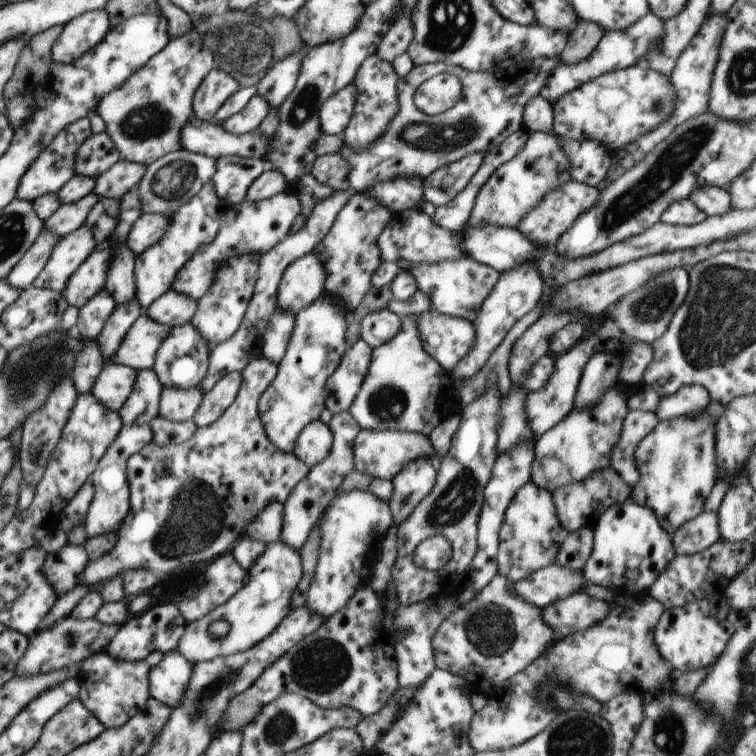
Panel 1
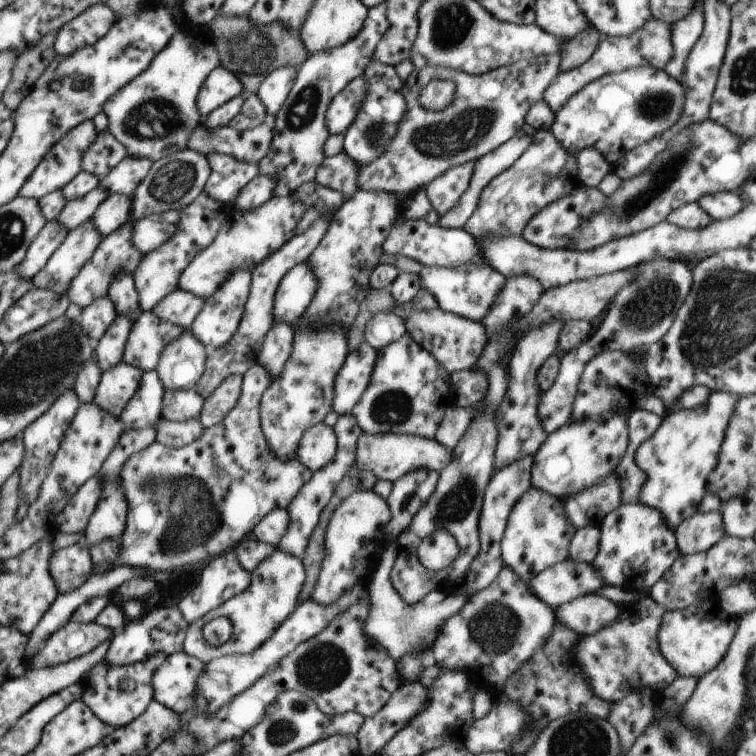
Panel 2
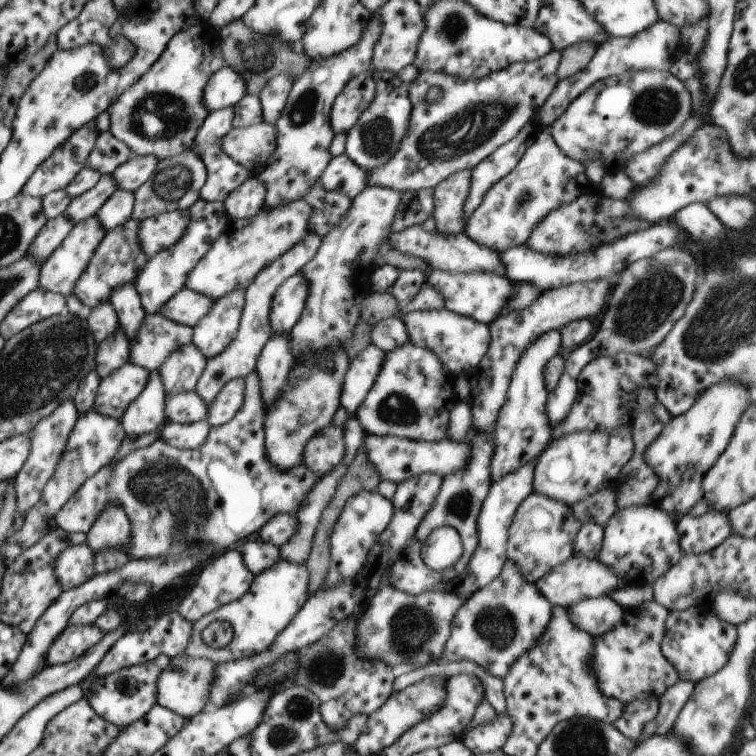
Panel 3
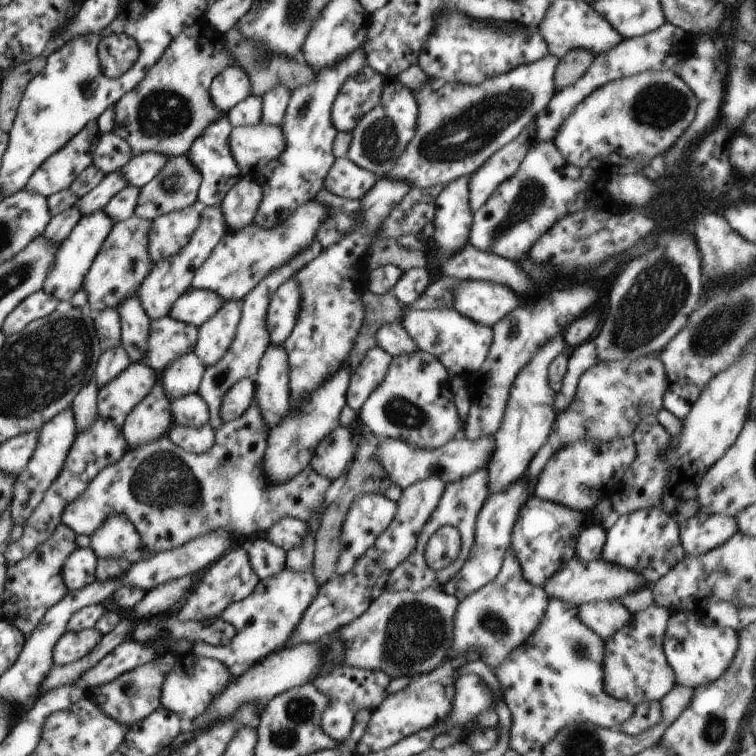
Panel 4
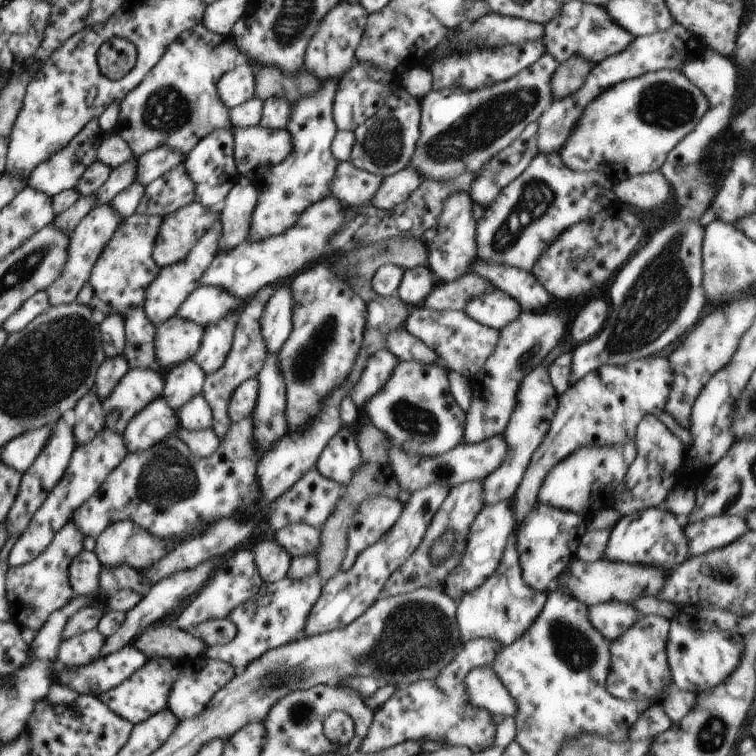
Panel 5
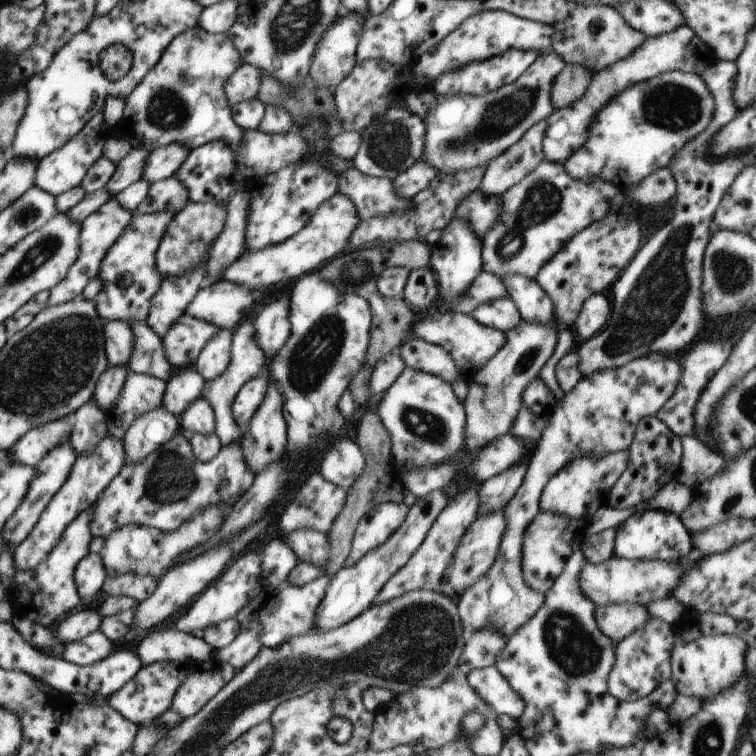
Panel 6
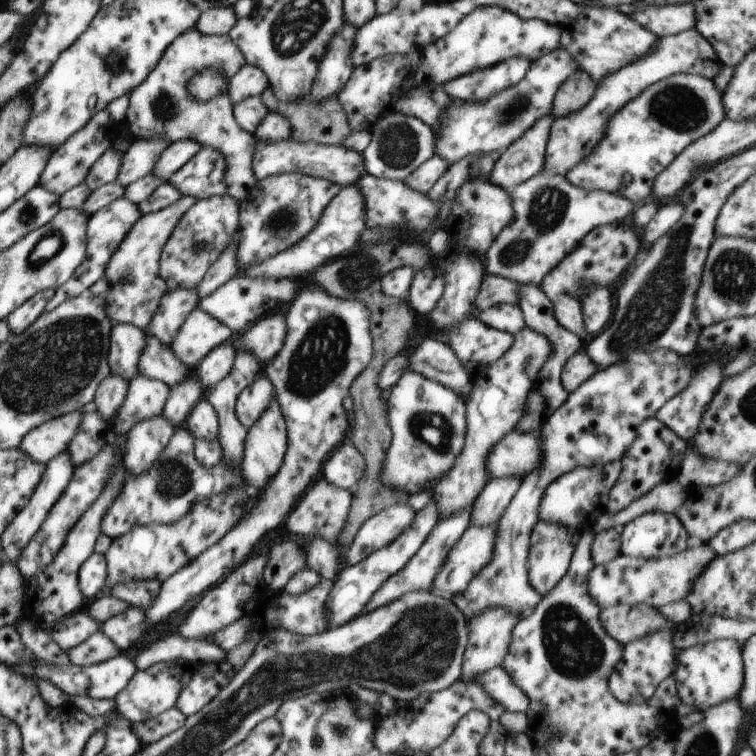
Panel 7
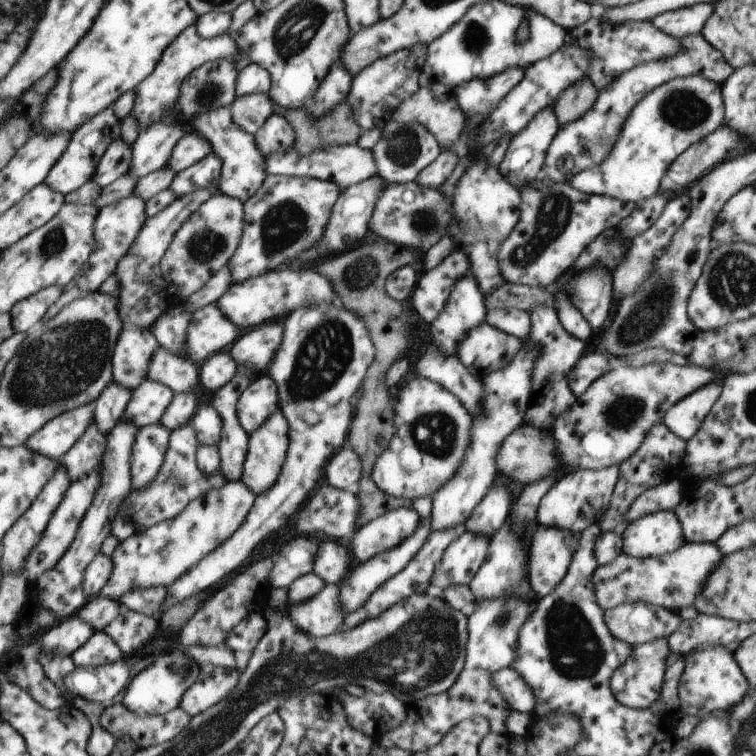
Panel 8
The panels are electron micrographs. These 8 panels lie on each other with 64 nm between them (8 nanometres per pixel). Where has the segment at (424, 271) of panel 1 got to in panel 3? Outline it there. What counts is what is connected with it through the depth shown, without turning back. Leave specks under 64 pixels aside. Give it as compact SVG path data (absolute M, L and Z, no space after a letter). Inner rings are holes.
M434 269L427 277L426 283L440 291L440 294L445 298L446 309L489 326L508 306L508 300L510 300L510 294L512 294L512 284L506 278L500 278L496 274L462 273L455 275Z

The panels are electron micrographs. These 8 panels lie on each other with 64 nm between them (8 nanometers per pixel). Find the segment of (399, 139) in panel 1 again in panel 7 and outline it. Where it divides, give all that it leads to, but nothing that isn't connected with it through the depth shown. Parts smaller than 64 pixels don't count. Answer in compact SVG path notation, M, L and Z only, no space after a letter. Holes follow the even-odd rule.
M560 47L532 61L524 78L519 80L518 84L508 87L489 101L483 103L462 103L462 106L458 106L458 108L456 108L456 102L454 102L443 113L441 127L434 129L435 155L444 157L449 162L449 166L451 166L470 155L488 154L492 151L505 151L508 145L512 144L513 140L520 138L524 134L524 131L528 130L541 116L550 114L558 89L576 70L580 70L580 68L574 55L570 51Z

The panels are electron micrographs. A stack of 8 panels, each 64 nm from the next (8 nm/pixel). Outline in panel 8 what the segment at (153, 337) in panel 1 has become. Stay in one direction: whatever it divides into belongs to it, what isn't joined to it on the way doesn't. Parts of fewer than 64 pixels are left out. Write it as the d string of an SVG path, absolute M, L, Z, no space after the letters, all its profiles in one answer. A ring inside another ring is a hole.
M210 303L191 314L185 342L188 360L199 366L209 356L228 350L242 334L242 330L221 311L218 303Z

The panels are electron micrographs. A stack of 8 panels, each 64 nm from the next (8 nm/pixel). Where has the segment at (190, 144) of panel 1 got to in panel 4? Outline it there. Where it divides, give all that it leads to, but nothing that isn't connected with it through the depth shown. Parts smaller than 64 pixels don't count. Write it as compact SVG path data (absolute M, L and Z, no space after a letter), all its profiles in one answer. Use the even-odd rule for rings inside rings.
M260 123L233 127L229 147L242 176L251 176L259 166L275 161L286 148L280 127Z

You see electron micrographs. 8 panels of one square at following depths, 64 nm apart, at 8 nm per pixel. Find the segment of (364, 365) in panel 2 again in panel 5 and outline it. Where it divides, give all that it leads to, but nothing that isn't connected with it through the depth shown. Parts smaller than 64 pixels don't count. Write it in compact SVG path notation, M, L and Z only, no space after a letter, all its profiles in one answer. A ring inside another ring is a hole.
M386 349L375 352L368 359L360 380L354 388L351 388L350 392L357 408L384 388L398 363L397 356Z

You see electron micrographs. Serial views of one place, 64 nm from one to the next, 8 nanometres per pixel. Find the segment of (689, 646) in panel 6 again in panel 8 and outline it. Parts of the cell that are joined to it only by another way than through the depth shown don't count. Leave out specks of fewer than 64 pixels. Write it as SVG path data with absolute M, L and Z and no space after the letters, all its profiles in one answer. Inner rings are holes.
M708 646L688 654L685 655L685 669L678 687L682 710L686 714L702 721L712 714L717 714L720 708L728 710L736 706L748 694L750 685L734 660L733 647Z

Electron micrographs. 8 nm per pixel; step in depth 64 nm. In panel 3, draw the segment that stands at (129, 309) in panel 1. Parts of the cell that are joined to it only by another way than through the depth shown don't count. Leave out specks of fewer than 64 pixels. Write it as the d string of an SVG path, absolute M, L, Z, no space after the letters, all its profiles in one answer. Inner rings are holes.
M118 326L110 338L102 340L97 345L96 374L100 376L100 379L110 376L114 370L129 363L128 356L130 356L128 338L124 336L122 328Z

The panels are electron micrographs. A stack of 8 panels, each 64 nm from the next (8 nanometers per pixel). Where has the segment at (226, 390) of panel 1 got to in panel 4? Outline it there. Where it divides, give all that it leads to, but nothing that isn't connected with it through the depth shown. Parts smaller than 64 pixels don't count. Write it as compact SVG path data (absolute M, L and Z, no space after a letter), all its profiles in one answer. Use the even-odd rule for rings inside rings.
M243 378L224 395L221 417L224 423L240 418L255 400L255 381Z

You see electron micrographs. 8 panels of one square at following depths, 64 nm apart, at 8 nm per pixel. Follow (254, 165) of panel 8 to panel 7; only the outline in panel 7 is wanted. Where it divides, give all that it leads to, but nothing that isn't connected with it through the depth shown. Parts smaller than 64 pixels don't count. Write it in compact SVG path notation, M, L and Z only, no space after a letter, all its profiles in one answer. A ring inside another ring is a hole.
M191 28L178 35L166 48L164 56L150 72L150 76L134 89L123 121L131 130L132 140L156 135L166 137L172 143L192 139L203 147L222 153L226 161L227 193L237 201L243 201L249 195L249 190L258 186L253 169L257 140L236 122L233 104L227 92L210 102L199 103L188 94L187 82L205 68L217 68L230 80L246 63L244 55L230 35L203 35L198 29Z

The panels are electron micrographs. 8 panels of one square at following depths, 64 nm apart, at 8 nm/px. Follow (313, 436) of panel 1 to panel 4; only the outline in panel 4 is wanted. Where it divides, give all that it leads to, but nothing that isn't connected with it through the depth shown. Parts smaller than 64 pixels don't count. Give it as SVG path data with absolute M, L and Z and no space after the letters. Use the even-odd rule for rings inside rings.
M341 426L318 446L318 454L314 454L310 466L333 482L346 475L354 462L356 452L352 432L349 427Z

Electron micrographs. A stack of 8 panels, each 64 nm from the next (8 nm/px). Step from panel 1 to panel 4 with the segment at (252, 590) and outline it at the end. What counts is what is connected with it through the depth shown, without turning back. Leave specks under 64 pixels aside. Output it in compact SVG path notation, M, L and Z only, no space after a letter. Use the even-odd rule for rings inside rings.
M286 567L276 576L260 579L250 596L230 604L220 616L233 624L236 629L230 644L214 647L208 643L194 642L191 655L219 660L233 672L236 673L239 670L243 673L266 655L280 650L287 641L291 640L291 635L295 632L295 628L298 628L306 608L316 598L318 588L310 571L297 573Z

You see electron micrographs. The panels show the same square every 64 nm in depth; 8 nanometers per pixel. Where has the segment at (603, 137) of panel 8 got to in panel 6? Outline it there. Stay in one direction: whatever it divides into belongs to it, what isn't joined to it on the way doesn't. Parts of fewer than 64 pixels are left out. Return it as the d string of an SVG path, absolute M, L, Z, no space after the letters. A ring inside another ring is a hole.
M682 25L680 28L663 35L648 37L642 46L638 47L630 56L594 73L588 92L580 100L577 100L570 107L553 109L553 113L546 118L548 126L543 138L545 159L551 163L560 163L564 166L573 152L582 148L589 139L589 130L597 113L611 99L620 95L627 88L638 83L645 83L646 80L667 72L702 73L711 64L714 64L714 60L715 56L710 47L688 25Z

